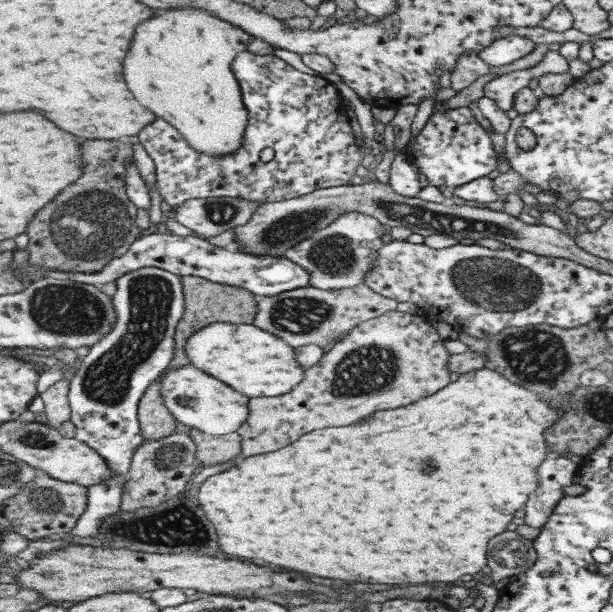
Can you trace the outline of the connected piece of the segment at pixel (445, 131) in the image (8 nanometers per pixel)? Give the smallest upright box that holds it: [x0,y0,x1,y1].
[411,107,497,187]

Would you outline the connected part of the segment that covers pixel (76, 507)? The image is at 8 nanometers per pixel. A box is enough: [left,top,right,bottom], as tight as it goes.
[2,471,87,540]

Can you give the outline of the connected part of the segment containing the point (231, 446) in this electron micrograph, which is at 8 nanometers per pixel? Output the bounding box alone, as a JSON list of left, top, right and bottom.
[190,428,243,466]

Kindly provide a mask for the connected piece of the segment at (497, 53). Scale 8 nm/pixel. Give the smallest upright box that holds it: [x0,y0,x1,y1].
[480,35,537,66]

